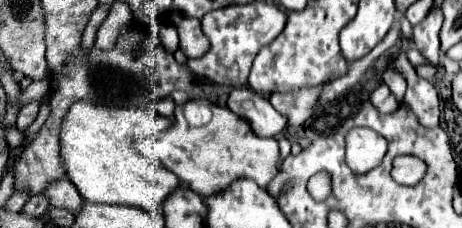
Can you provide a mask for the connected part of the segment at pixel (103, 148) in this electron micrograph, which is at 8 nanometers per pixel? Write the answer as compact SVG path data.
M84 100L76 102L68 110L60 130L62 158L70 182L76 184L84 200L94 204L124 204L146 212L162 212L162 204L180 186L180 180L162 168L162 162L153 160L152 155L138 154L133 146L142 138L152 141L153 134L164 132L170 126L172 120L148 108L108 108Z

